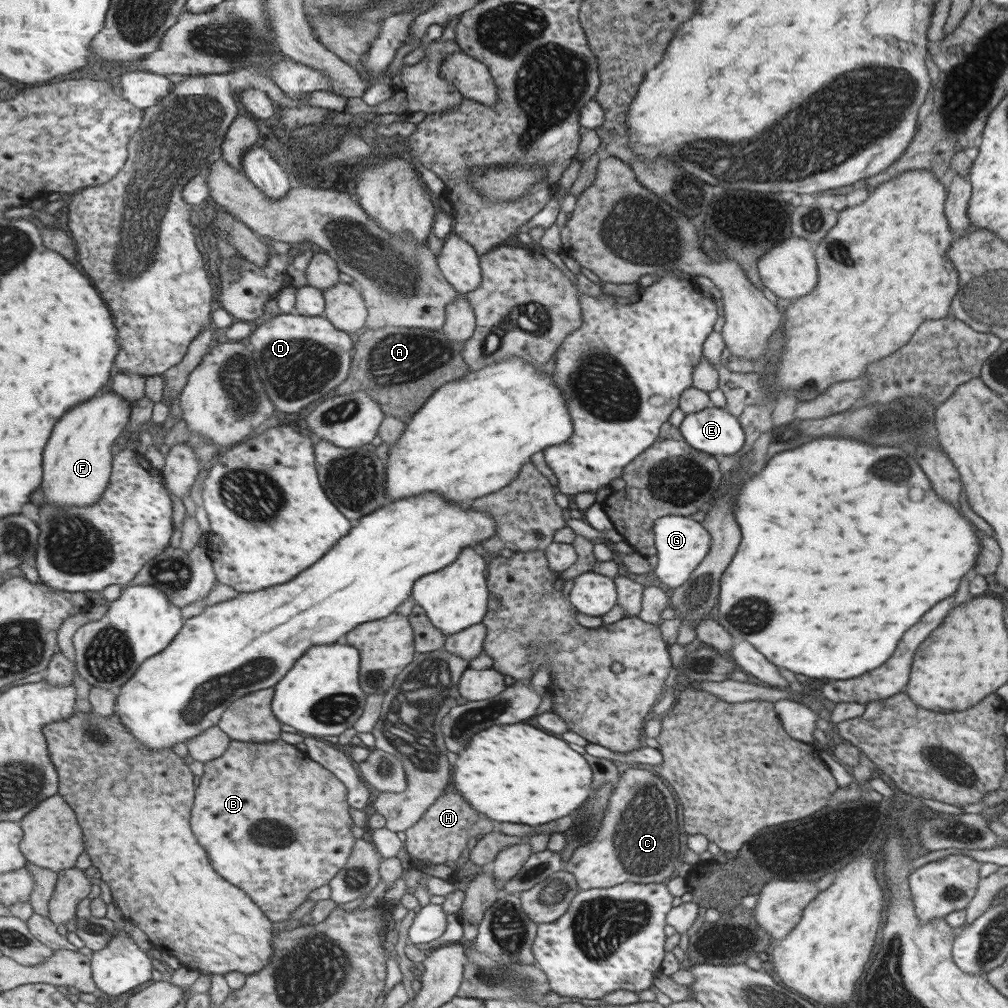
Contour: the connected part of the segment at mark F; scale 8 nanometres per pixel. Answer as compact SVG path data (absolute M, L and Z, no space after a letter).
M115 391L95 395L83 404L69 410L55 434L51 436L51 446L47 446L45 462L45 496L56 505L80 507L97 503L110 485L114 469L113 444L118 441L131 420L131 403Z

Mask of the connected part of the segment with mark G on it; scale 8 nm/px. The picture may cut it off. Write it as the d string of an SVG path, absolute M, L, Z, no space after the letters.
M675 514L656 519L651 531L654 534L654 547L656 548L653 559L653 574L667 588L677 588L684 584L691 571L697 568L697 565L707 554L710 545L709 533L703 530L701 523L692 520L688 516Z

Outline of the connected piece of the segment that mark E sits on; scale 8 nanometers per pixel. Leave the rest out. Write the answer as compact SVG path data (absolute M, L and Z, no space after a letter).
M709 406L703 410L686 414L679 423L678 430L682 433L685 442L691 445L695 450L703 451L705 454L715 456L715 454L723 454L723 456L733 455L745 445L745 432L740 427L739 421L724 408Z

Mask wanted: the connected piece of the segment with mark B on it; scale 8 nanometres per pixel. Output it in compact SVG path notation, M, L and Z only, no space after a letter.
M232 740L230 749L221 758L206 763L205 773L201 776L199 789L197 789L194 810L192 810L192 826L200 843L207 846L207 850L211 852L211 862L215 862L215 870L219 870L219 874L223 874L223 878L227 878L229 882L235 882L235 886L243 886L243 890L251 894L251 898L262 907L271 921L280 922L289 920L291 912L305 902L306 896L309 896L313 890L329 884L347 864L347 858L356 841L355 822L348 810L347 786L333 772L317 764L313 758L309 758L293 744L287 744L283 740L267 742L267 744Z

